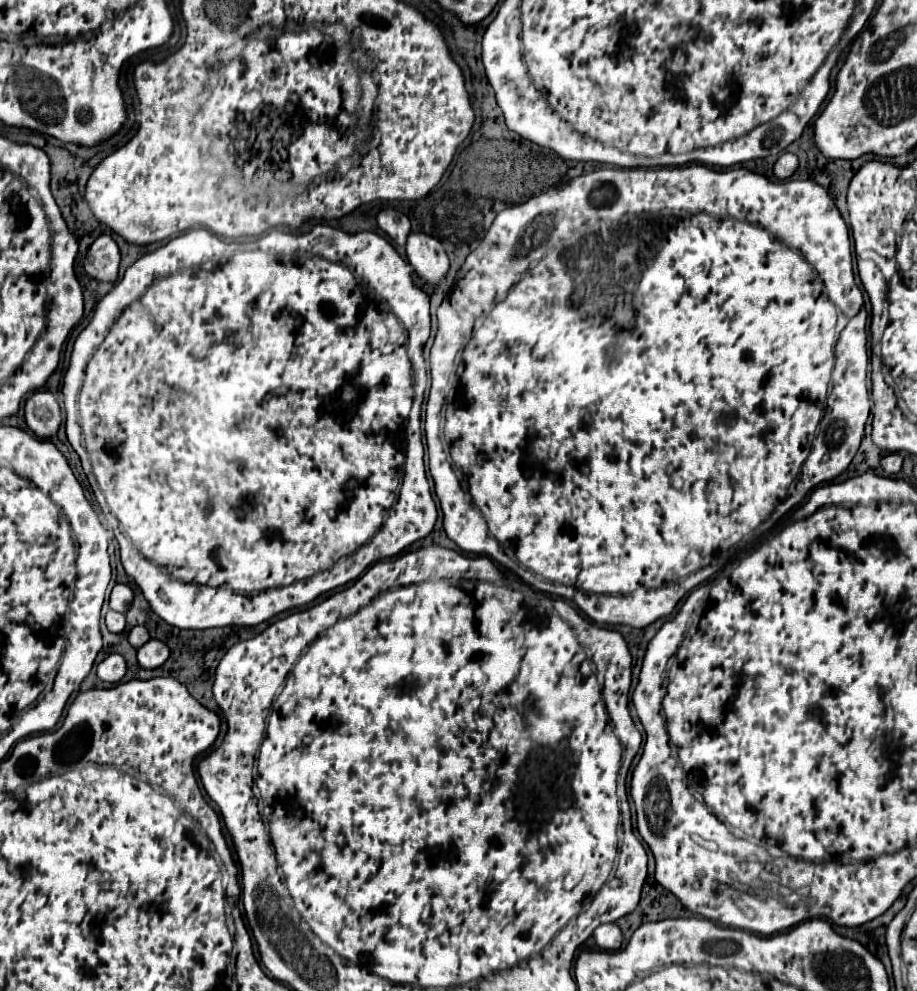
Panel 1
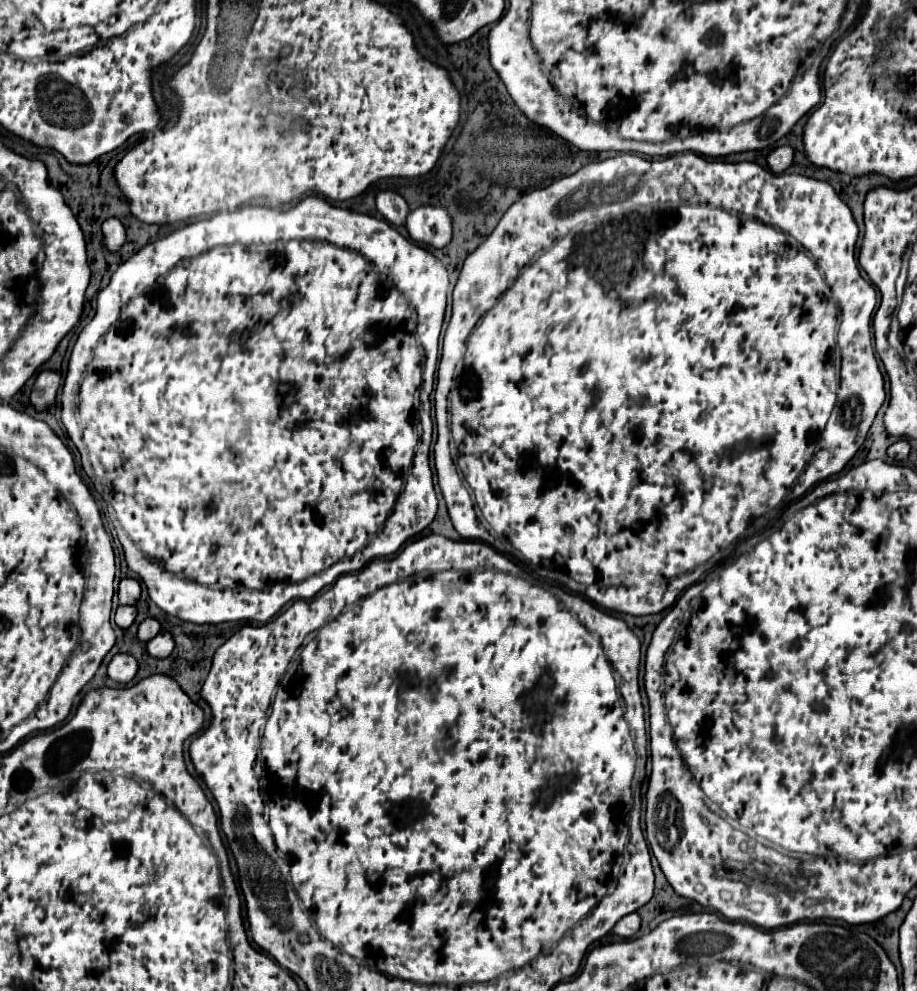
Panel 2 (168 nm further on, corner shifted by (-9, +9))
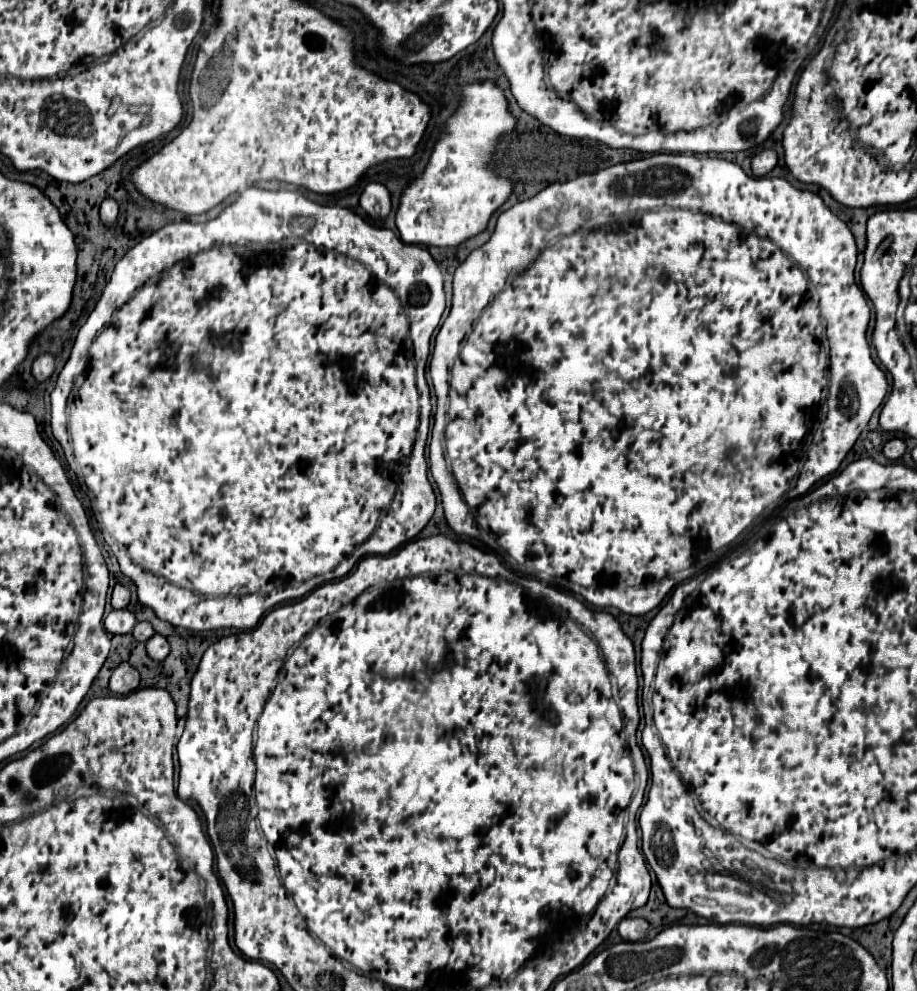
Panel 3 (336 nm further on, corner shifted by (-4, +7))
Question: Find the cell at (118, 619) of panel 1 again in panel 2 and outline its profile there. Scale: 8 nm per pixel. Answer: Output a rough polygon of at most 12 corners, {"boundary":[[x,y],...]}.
{"boundary":[[117,607],[115,625],[127,629],[135,621],[135,607]]}

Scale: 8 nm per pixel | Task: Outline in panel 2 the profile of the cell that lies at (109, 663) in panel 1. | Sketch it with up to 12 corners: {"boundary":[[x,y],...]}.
{"boundary":[[119,653],[109,663],[109,677],[127,685],[137,675],[137,661]]}

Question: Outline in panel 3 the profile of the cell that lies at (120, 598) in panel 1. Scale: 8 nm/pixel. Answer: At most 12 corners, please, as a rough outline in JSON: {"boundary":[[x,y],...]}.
{"boundary":[[116,583],[112,607],[124,609],[130,603],[130,589]]}

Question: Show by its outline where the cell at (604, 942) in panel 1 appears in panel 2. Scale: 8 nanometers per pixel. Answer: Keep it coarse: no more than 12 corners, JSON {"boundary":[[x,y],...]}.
{"boundary":[[637,913],[625,915],[613,933],[633,937],[641,927]]}

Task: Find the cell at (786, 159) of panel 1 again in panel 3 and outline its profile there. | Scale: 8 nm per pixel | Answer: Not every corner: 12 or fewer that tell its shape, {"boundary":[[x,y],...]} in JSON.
{"boundary":[[764,149],[752,159],[752,173],[768,175],[778,163],[774,149]]}

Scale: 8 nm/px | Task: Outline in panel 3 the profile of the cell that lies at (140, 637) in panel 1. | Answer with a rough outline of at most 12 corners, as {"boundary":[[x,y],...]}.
{"boundary":[[136,623],[136,641],[148,641],[154,635],[150,623]]}

